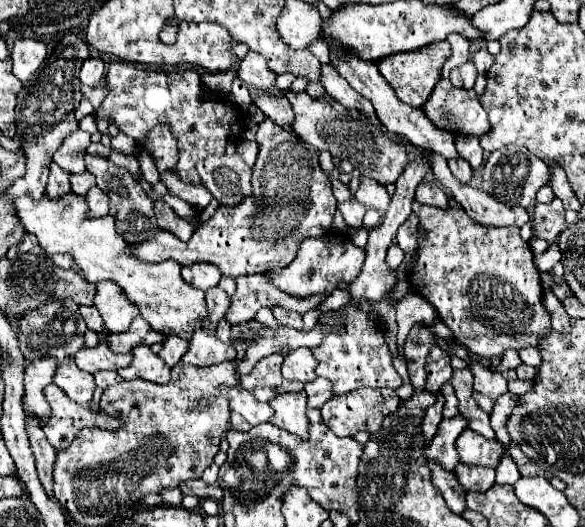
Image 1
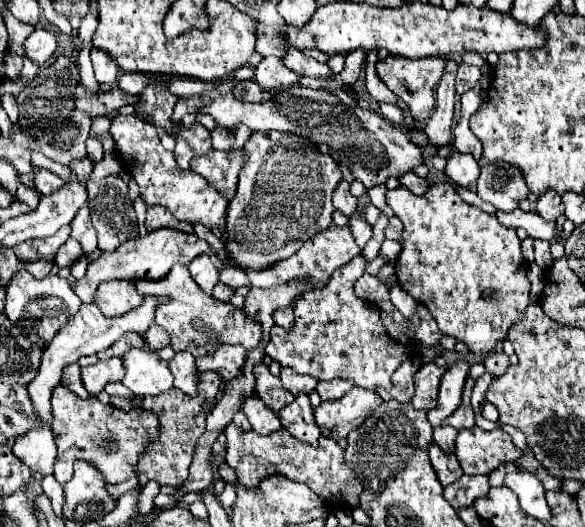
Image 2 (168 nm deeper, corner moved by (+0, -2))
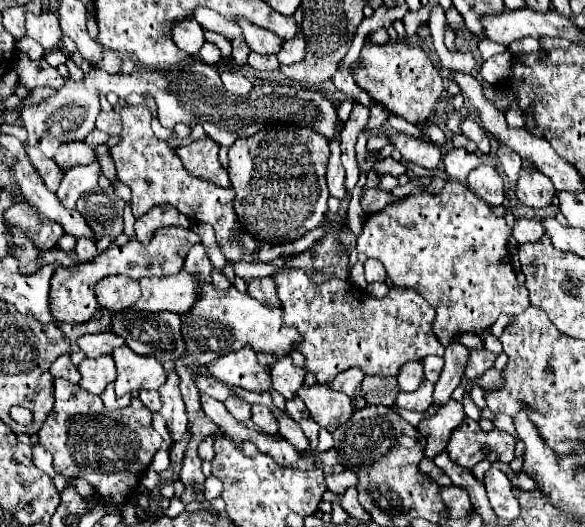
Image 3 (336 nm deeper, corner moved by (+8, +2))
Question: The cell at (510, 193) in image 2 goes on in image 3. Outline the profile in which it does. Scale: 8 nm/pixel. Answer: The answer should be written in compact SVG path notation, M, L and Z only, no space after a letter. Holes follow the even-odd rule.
M480 165L470 171L468 187L474 195L484 199L488 205L502 205L504 203L504 181L494 167Z

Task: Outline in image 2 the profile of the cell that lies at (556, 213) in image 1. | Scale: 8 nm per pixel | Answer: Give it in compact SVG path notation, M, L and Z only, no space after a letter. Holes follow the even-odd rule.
M546 189L540 197L538 197L538 213L544 219L552 219L556 221L562 213L564 213L564 205L560 195L554 189Z

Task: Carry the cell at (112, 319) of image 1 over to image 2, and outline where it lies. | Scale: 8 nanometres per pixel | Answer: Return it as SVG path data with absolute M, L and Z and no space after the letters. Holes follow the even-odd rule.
M108 281L98 287L94 303L104 311L104 315L116 317L138 307L142 303L142 295L136 291L132 281Z

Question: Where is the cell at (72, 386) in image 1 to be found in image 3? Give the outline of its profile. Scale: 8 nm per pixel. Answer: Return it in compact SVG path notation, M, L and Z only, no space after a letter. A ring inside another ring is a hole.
M60 355L60 357L52 363L50 371L52 371L52 377L64 377L64 379L68 379L68 381L72 381L72 383L78 383L78 381L80 381L80 373L78 373L78 369L72 365L72 361L70 361L68 355Z

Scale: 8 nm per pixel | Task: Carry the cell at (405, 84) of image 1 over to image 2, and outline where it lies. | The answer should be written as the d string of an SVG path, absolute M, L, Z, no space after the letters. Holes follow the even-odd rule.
M388 55L386 59L380 59L376 63L376 73L382 79L382 83L410 107L410 111L418 123L426 121L432 115L432 109L436 105L436 99L434 99L436 87L438 87L442 73L444 73L444 59L442 57L409 59Z

